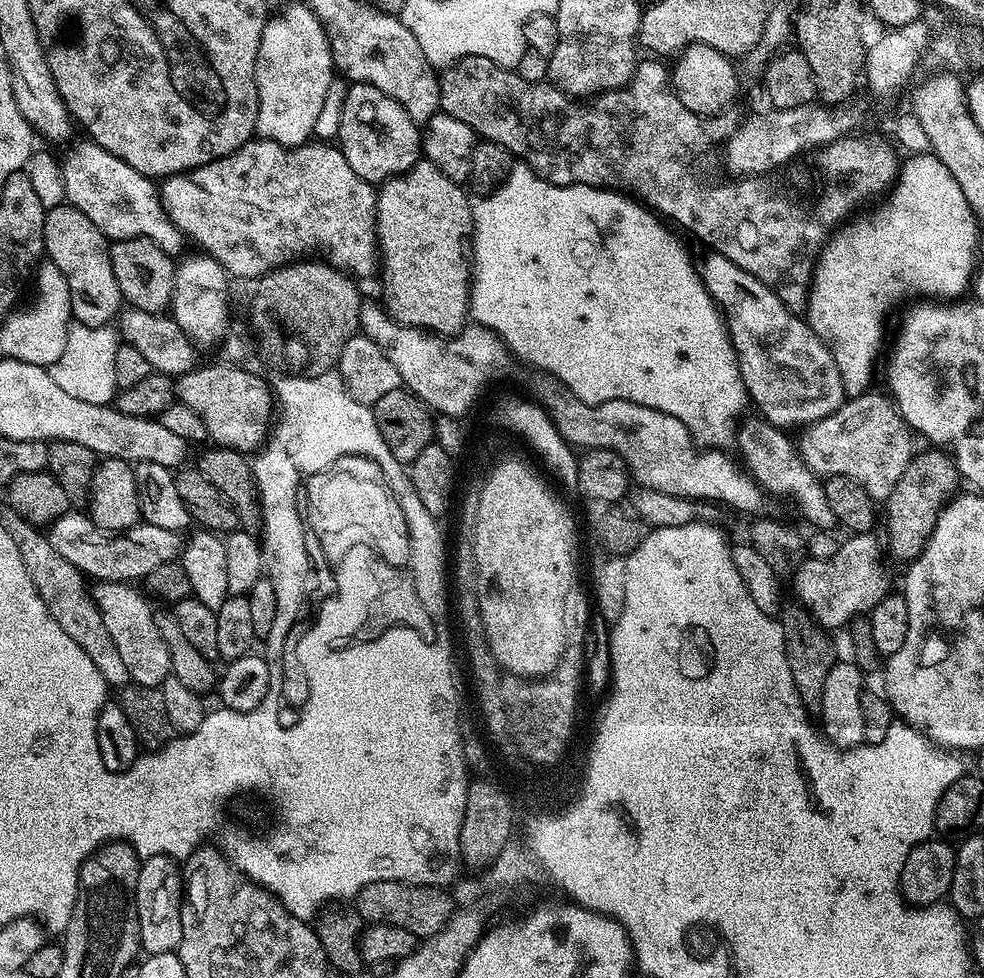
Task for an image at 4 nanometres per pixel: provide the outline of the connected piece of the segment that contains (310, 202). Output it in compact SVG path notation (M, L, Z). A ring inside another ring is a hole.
M253 138L244 143L238 150L226 154L209 164L203 164L193 168L191 172L179 172L176 176L167 177L159 185L160 197L164 201L164 208L168 211L168 216L180 227L180 231L188 237L201 244L203 251L211 256L224 267L229 277L241 276L249 282L265 276L267 272L272 272L276 268L285 267L301 258L312 258L316 251L320 251L325 261L334 268L339 268L345 274L356 276L368 276L378 268L378 239L376 237L376 194L377 189L369 181L358 178L354 170L350 167L350 162L340 153L339 147L335 143L320 142L316 144L309 142L300 145L299 148L284 148L278 142L265 140L263 138Z

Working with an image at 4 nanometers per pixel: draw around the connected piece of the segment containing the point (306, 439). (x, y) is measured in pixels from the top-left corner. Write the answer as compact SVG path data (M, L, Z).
M339 371L317 372L315 374L296 374L291 377L293 380L284 380L278 388L278 402L284 406L284 410L279 411L278 421L274 428L274 433L267 441L267 444L259 449L258 455L251 461L252 473L256 475L256 488L260 491L260 501L262 503L262 534L267 536L270 544L270 560L274 560L274 548L284 552L284 560L292 560L288 556L294 556L294 566L298 566L301 546L306 544L306 524L302 519L302 508L296 505L296 495L301 495L302 485L312 475L318 474L324 468L334 463L336 459L343 456L364 456L378 469L382 480L390 482L390 492L398 498L397 503L401 508L420 508L423 500L414 490L411 475L406 471L405 465L390 454L378 426L374 422L374 414L369 405L362 402L354 402L342 382Z

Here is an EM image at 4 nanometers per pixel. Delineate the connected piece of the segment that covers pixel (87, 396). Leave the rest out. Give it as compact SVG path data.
M73 323L68 329L66 350L62 350L62 358L50 366L54 382L71 394L85 402L111 405L118 391L114 382L114 354L118 347L118 332L115 327L94 327Z

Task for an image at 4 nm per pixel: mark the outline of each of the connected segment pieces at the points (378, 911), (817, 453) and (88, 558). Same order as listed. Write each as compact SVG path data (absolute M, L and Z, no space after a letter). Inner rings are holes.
M370 882L354 897L354 907L361 921L402 926L402 930L410 930L417 938L438 934L454 911L451 895L443 887L428 888L425 884L402 882Z
M875 390L847 399L834 413L807 427L802 434L801 440L798 440L798 451L816 475L823 477L846 475L862 485L870 498L876 502L887 501L898 478L902 476L914 455L912 431L901 415L900 409L889 395L878 394Z
M69 510L65 516L58 518L47 529L46 535L54 546L54 550L58 550L58 554L62 554L72 566L77 568L79 572L83 572L85 577L96 582L107 582L109 584L143 581L154 570L158 570L158 566L179 561L186 543L185 537L181 533L143 522L126 532L109 534L93 524L91 515L84 513L83 516L80 510Z

